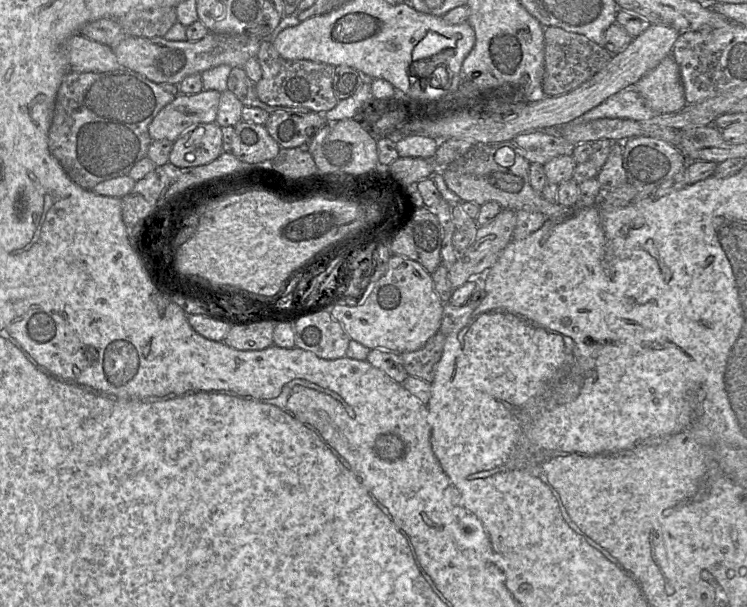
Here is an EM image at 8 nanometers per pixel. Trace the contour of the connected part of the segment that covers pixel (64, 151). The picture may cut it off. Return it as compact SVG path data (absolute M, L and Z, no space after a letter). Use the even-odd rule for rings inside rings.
M125 67L107 72L74 72L69 71L63 78L58 89L53 118L48 134L48 147L51 154L57 159L70 179L82 188L92 190L94 186L105 180L128 175L131 168L144 157L147 157L148 148L152 139L148 132L148 126L158 112L170 103L179 94L179 86L169 83L154 83L141 74Z

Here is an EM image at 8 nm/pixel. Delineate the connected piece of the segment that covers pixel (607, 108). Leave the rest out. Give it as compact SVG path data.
M634 86L627 87L611 95L598 106L572 120L573 124L585 123L603 118L648 120L656 115L646 106Z

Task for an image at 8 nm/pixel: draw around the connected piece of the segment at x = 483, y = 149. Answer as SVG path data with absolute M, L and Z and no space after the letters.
M503 141L473 145L461 158L438 170L441 170L447 187L462 201L474 202L480 206L495 201L502 209L537 211L547 219L568 214L569 207L547 201L541 193L532 188L529 167L530 163L520 155L518 147L512 141Z

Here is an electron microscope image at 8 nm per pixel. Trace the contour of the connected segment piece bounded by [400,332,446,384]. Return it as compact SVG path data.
M437 332L421 349L400 354L407 374L431 384L435 374L435 366L442 356L445 340L446 336Z

